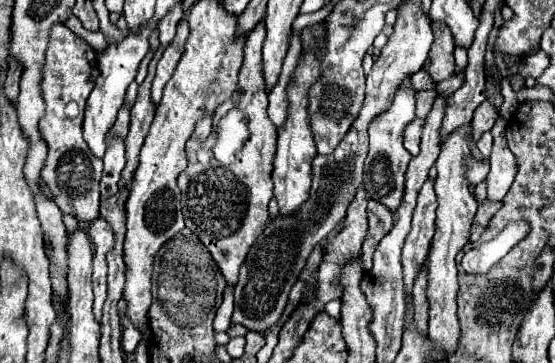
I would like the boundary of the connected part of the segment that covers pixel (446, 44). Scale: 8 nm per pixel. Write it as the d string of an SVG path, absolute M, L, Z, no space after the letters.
M433 20L433 48L429 52L429 66L425 66L425 72L433 78L433 82L441 82L453 76L455 58L453 58L453 40L449 38L449 28L445 28L445 22Z

